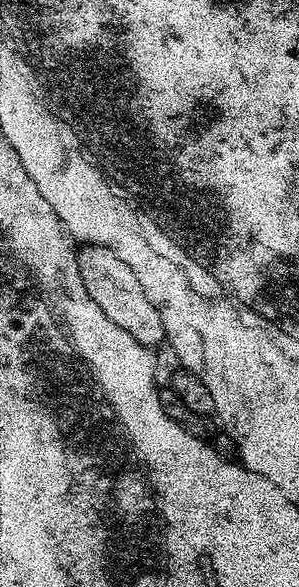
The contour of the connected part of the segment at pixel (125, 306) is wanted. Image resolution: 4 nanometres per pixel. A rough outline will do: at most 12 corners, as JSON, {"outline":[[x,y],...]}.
{"outline":[[100,244],[78,249],[81,282],[107,318],[150,348],[164,323],[133,270]]}

